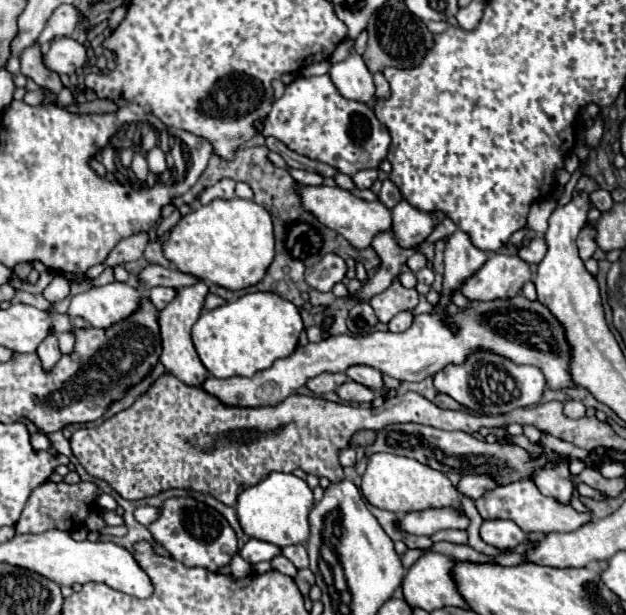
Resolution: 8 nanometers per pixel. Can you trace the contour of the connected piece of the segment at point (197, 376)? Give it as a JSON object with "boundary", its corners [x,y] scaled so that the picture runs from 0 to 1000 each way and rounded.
{"boundary":[[[318,459],[302,468],[289,468],[283,485],[254,507],[254,530],[257,530],[257,550],[260,550],[257,592],[264,595],[267,605],[273,605],[276,611],[283,611],[289,621],[296,621],[302,628],[321,628],[334,611],[334,605],[327,605],[327,595],[321,592],[321,585],[308,566],[308,556],[305,556],[305,533],[324,504],[324,488],[327,488],[331,475],[334,472],[331,472],[327,459]]]}

